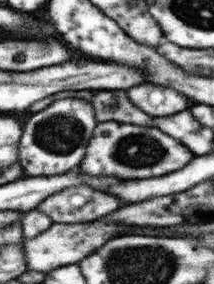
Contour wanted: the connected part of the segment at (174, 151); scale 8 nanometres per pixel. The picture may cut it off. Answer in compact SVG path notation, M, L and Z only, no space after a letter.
M106 121L94 129L93 135L94 137L88 142L83 161L76 166L77 170L91 176L148 179L148 177L158 177L158 175L168 175L172 171L178 171L184 165L188 165L194 157L182 143L178 143L176 139L172 139L170 135L154 127Z

